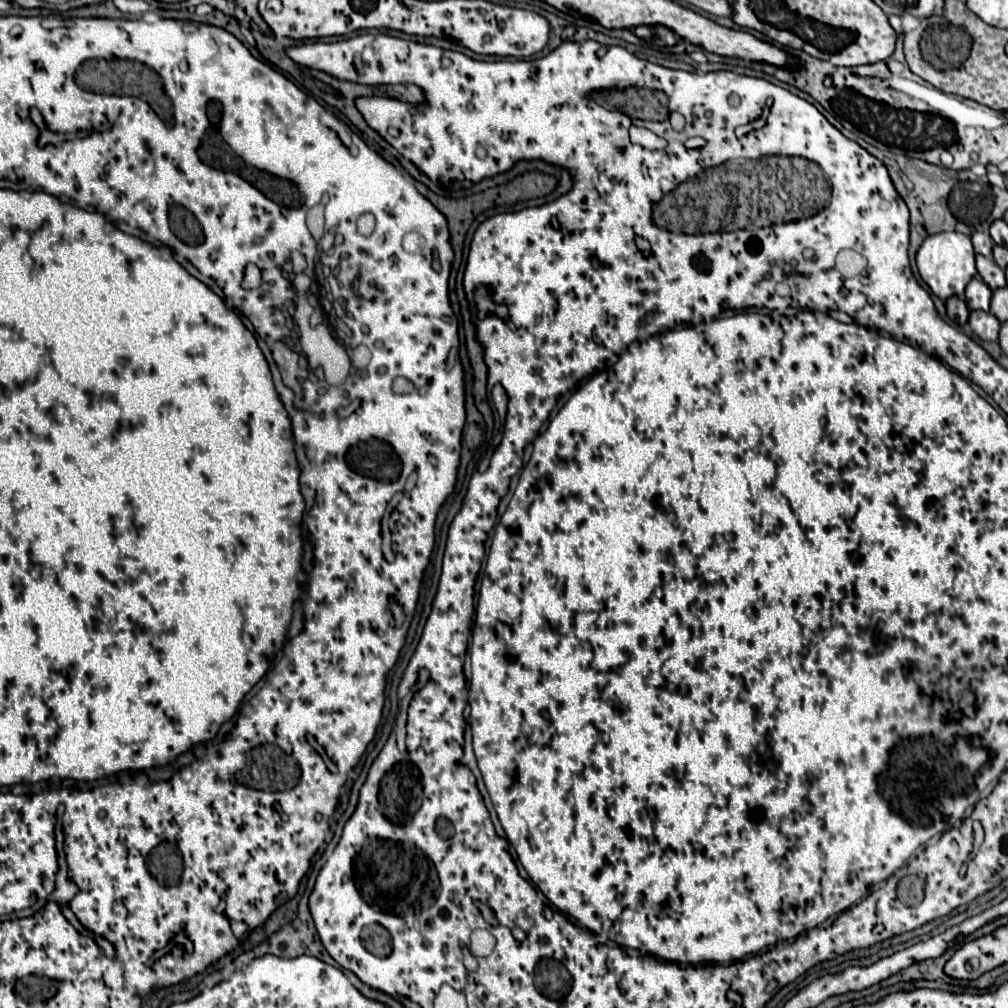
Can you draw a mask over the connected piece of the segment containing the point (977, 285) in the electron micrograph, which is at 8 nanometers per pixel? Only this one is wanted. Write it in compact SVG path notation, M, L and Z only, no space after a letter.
M972 278L970 284L966 286L966 304L970 310L990 310L990 296L992 290L980 280L980 278Z

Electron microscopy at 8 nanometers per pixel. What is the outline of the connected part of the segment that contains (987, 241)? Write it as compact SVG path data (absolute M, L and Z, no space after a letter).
M976 232L972 234L972 244L976 254L982 254L986 258L992 258L992 248L994 248L994 240L990 238L988 232Z

